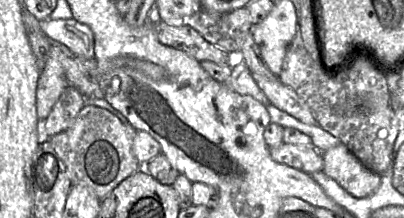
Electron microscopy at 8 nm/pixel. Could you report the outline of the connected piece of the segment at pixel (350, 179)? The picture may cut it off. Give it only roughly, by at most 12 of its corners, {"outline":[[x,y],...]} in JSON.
{"outline":[[342,143],[323,154],[323,172],[356,198],[381,175]]}

